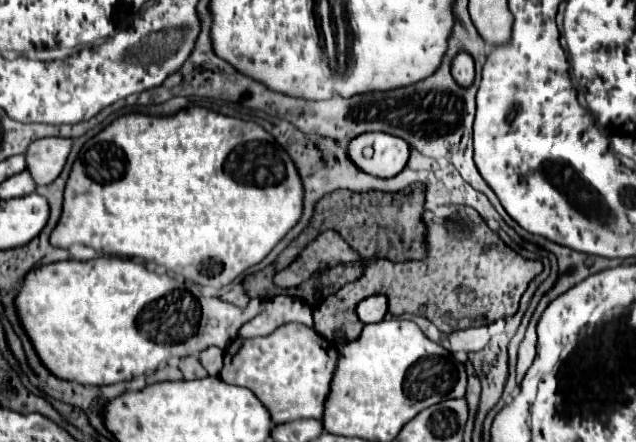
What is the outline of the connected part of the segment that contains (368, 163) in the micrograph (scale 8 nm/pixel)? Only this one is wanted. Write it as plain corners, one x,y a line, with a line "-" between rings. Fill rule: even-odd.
361,134
351,140
347,154
359,170
377,178
393,178
407,166
409,146
391,134
-
367,148
373,150
371,158
365,154

